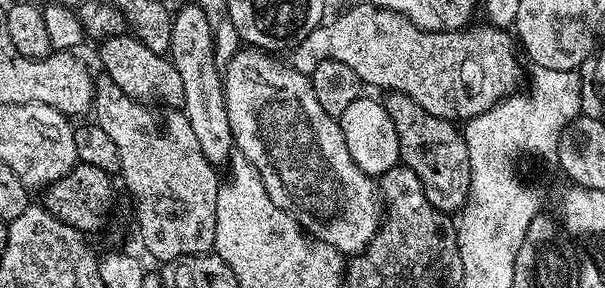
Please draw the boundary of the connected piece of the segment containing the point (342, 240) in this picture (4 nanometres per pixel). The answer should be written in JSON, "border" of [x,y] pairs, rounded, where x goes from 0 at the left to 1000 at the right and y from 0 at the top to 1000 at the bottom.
{"border":[[[415,160],[398,163],[398,181],[390,181],[377,208],[377,226],[370,222],[367,260],[370,281],[372,319],[372,375],[379,396],[380,451],[385,455],[387,514],[398,542],[405,542],[420,576],[420,590],[426,590],[426,604],[433,618],[433,632],[440,646],[440,674],[446,674],[446,688],[453,701],[453,715],[460,715],[466,729],[479,740],[486,760],[496,774],[509,816],[522,833],[539,840],[545,854],[552,854],[552,868],[570,882],[587,882],[600,875],[602,861],[618,826],[618,813],[628,792],[631,760],[631,698],[625,663],[625,639],[613,611],[607,611],[592,573],[585,563],[585,549],[579,549],[579,521],[572,521],[572,479],[565,479],[565,451],[562,448],[562,420],[557,406],[539,396],[539,382],[532,382],[532,368],[526,354],[526,340],[519,340],[519,299],[514,274],[504,253],[493,247],[491,236],[478,229],[474,219],[461,222],[455,191],[445,188],[431,170]]]}

